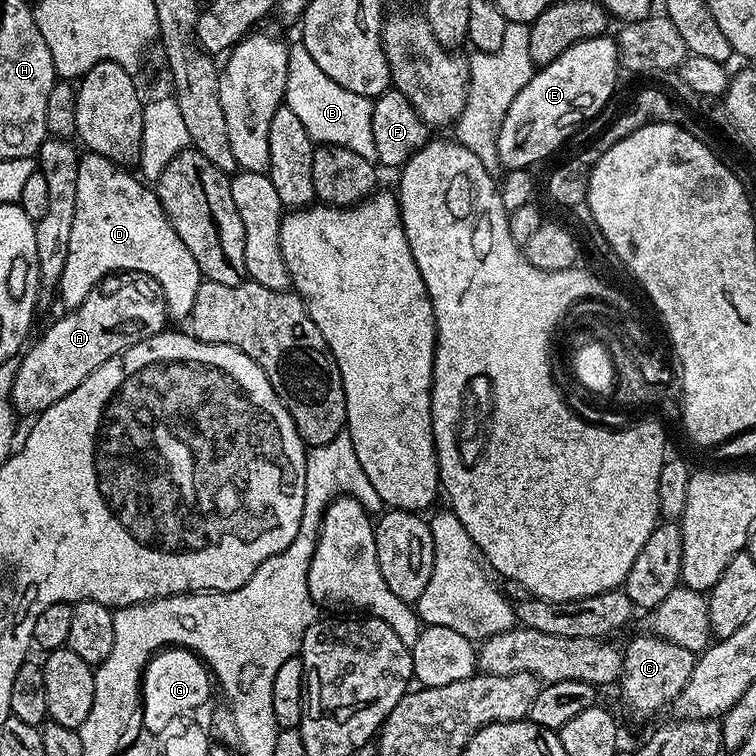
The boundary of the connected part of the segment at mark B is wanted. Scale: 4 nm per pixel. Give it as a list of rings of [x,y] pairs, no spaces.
[[[303,42],[293,43],[288,49],[286,62],[286,106],[294,110],[294,115],[306,126],[306,134],[317,145],[333,144],[346,146],[346,150],[354,150],[354,154],[362,154],[362,158],[376,160],[374,150],[374,122],[372,121],[373,101],[362,94],[354,94],[354,90],[346,90],[334,82],[314,58],[310,58],[310,50],[306,50]]]

